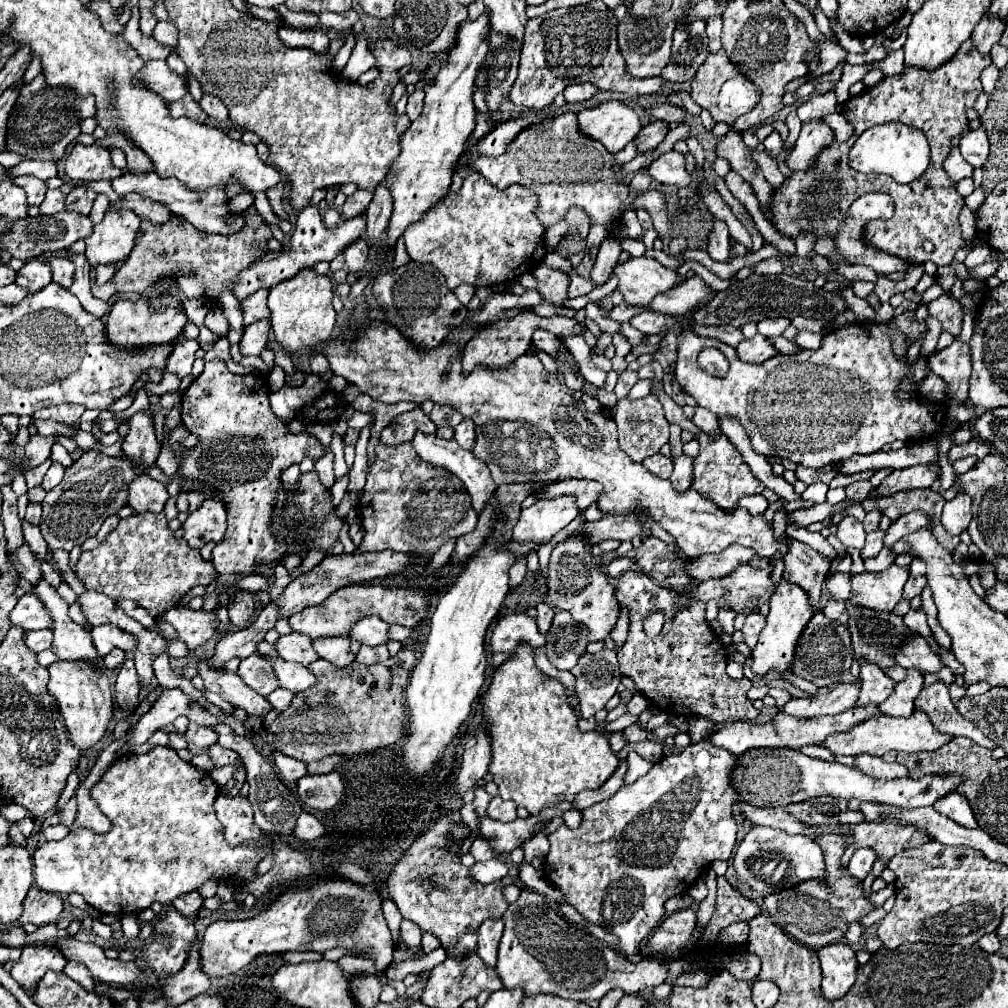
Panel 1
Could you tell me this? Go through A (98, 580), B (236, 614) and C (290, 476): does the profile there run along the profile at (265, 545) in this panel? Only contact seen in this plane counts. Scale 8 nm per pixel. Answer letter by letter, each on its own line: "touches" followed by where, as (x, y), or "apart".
A: touches (214, 569)
B: touches (234, 598)
C: touches (284, 468)

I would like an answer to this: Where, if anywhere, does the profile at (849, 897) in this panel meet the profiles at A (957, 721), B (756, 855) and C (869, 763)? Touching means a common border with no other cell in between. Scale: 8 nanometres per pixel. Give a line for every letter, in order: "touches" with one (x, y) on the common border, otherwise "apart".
A: apart
B: touches (805, 879)
C: apart

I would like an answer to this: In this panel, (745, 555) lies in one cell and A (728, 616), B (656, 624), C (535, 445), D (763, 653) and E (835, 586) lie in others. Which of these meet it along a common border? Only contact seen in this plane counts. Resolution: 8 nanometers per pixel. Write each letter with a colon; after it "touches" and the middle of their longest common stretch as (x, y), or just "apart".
A: apart
B: apart
C: touches (727, 547)
D: apart
E: apart

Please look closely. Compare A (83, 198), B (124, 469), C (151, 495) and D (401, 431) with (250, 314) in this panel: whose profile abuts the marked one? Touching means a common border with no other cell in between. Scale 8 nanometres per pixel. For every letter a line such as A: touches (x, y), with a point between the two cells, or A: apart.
A: apart
B: apart
C: apart
D: apart

